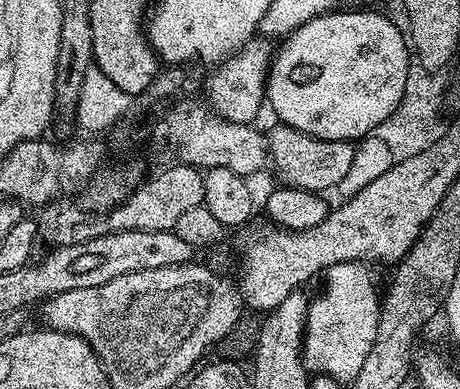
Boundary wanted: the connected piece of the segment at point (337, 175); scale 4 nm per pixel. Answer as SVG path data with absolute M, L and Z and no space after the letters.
M277 126L271 136L271 168L277 171L282 185L305 188L309 192L328 193L336 189L351 166L354 145L348 140L320 140L294 128Z

